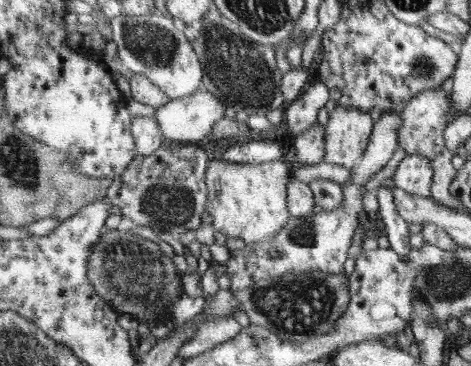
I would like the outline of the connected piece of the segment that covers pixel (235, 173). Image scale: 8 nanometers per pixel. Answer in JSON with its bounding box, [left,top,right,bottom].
[205,158,290,243]

